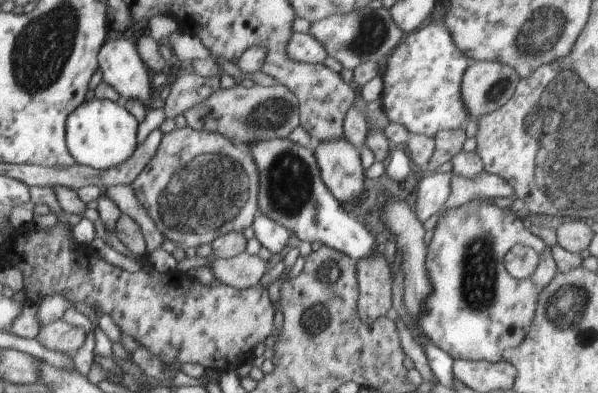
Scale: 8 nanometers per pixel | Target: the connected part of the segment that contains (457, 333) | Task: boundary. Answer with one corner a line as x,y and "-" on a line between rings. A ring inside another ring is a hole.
475,199
457,209
448,209
435,227
435,235
429,243
426,269
433,292
425,301
425,314
418,322
422,333
453,360
484,360
499,362
508,348
517,348
529,332
536,315
538,298
558,273
552,249
525,229
523,220
517,219
509,209
499,209
489,199
-
516,244
531,247
540,256
540,265
526,279
514,279
505,270
505,255

